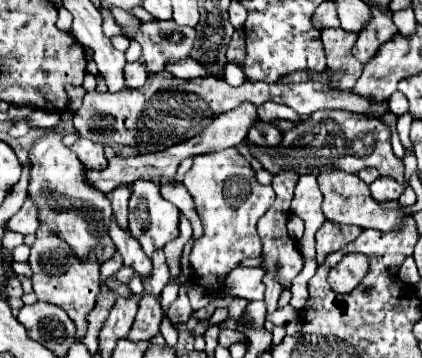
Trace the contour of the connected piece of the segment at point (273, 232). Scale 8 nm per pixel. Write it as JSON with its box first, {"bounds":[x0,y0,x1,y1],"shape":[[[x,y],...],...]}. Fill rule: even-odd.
{"bounds":[258,169,304,289],"shape":[[[284,169],[280,173],[276,173],[274,177],[274,191],[276,191],[276,201],[274,205],[266,211],[266,215],[258,221],[258,235],[262,239],[262,269],[268,273],[268,271],[274,271],[276,273],[276,279],[280,281],[280,285],[284,289],[290,287],[292,279],[302,271],[304,267],[304,259],[298,251],[298,245],[296,241],[288,235],[288,229],[286,229],[286,223],[288,223],[288,211],[290,211],[290,201],[292,201],[292,195],[294,195],[294,187],[296,187],[296,181],[298,181],[298,173],[292,171],[292,169]]]}

